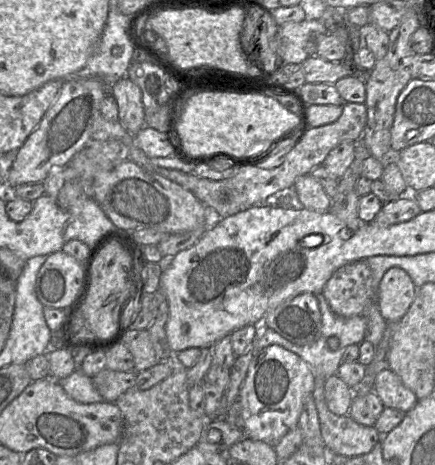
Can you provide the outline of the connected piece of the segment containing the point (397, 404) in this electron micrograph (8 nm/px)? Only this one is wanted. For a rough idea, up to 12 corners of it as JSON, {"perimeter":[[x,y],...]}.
{"perimeter":[[390,368],[374,378],[384,408],[408,412],[419,401]]}

